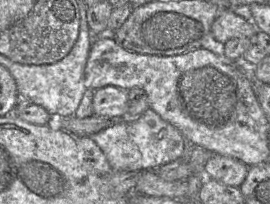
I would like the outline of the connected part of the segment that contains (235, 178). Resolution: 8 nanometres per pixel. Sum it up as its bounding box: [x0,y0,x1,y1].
[204,154,248,187]

